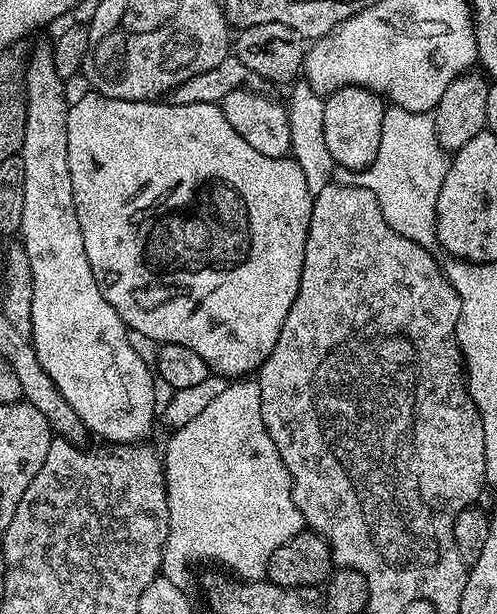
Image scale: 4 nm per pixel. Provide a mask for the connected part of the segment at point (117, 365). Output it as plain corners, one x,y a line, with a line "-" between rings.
36,45
31,51
31,59
27,62
27,124
21,151
21,157
25,164
25,205
21,211
21,224
18,228
23,247
29,256
31,275
33,276
33,304
31,305
31,333
29,337
37,352
37,360
41,362
41,368
45,368
45,372
49,372
49,380
53,380
53,384
59,389
61,396
65,396
65,400
69,400
69,406
76,410
80,420
91,434
93,432
104,438
107,441
104,443
107,444
139,444
146,439
143,437
154,428
155,416
157,420
157,410
155,414
155,382
157,383
157,378
152,367
150,370
146,360
131,347
132,335
129,333
129,327
123,323
123,317
115,311
113,304
109,304
109,300
105,300
105,296
93,276
93,268
89,268
89,256
85,256
85,240
81,236
81,224
77,220
77,208
73,204
73,184
69,176
69,152
67,151
69,97
67,98
67,90
63,86
66,86
65,79
57,76
52,47
50,45

